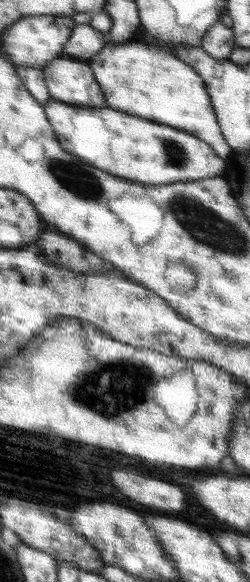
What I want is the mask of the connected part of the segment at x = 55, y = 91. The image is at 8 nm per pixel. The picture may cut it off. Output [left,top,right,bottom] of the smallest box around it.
[42,57,108,107]

